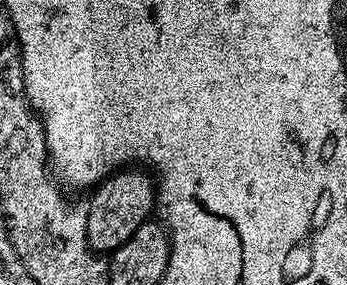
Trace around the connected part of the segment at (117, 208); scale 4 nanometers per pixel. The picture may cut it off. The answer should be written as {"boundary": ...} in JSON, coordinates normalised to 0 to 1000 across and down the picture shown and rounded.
{"boundary":[[[343,593],[280,646],[265,681],[271,688],[259,712],[245,716],[245,733],[254,846],[274,888],[323,888],[357,860],[357,846],[369,846],[369,832],[380,832],[380,818],[392,818],[392,804],[403,804],[403,789],[424,779],[450,740],[450,642],[409,593]]]}

